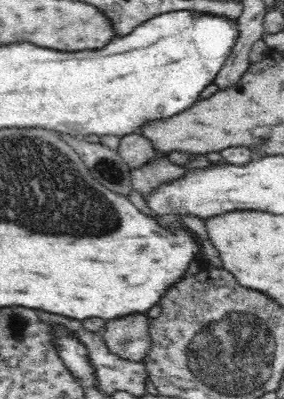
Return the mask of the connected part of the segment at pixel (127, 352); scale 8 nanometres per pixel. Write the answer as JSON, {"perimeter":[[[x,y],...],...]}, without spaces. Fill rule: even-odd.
{"perimeter":[[[135,312],[107,321],[102,335],[108,349],[128,361],[143,362],[152,347],[148,312]]]}

